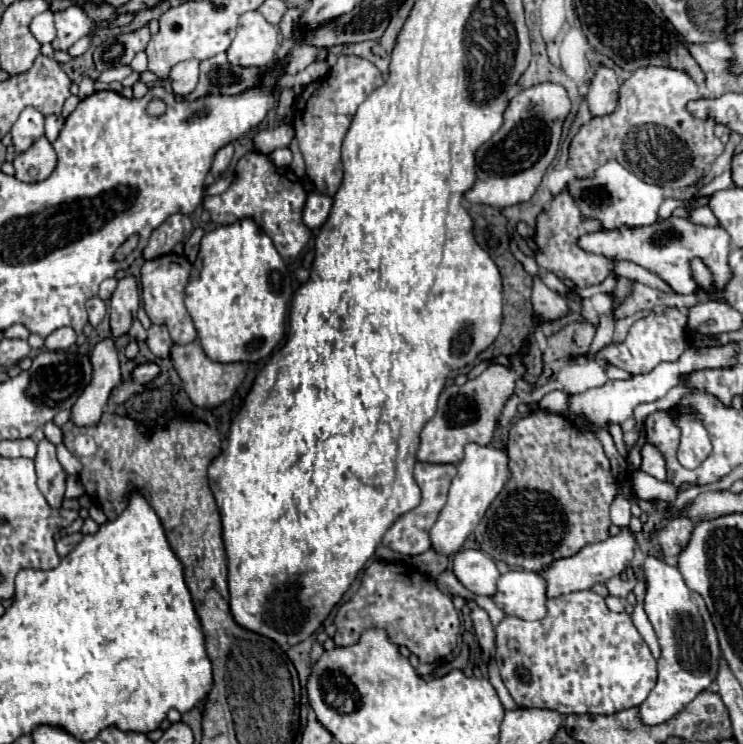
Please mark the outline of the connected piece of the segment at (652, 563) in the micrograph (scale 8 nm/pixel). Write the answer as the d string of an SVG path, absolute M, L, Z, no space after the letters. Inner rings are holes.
M646 556L646 598L644 612L654 626L662 654L658 658L658 680L648 698L638 706L640 722L648 726L662 724L678 714L686 704L690 704L696 694L706 690L720 668L720 646L716 630L706 610L702 596L692 592L676 566L666 564L656 556Z

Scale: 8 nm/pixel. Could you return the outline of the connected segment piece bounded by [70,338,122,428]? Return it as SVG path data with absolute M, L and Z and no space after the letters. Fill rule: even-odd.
M112 338L102 340L94 348L90 360L94 370L92 380L82 396L76 400L76 404L70 408L70 420L80 428L96 426L100 422L102 414L108 408L108 396L112 394L112 388L122 382L120 362Z

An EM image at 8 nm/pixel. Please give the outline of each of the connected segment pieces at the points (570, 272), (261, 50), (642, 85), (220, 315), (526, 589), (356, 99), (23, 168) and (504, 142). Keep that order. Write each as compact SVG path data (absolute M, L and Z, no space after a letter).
M568 190L560 192L558 196L554 196L550 206L544 212L540 212L538 218L536 218L534 242L538 244L538 250L534 252L534 258L536 258L538 266L544 268L544 270L554 272L558 278L566 278L566 280L574 282L580 288L588 288L588 286L604 282L604 278L610 274L608 258L584 252L576 244L576 240L582 234L590 234L590 232L598 232L598 230L604 230L600 220L584 218L580 208L576 208L576 200L572 200L570 192Z
M246 12L238 20L238 34L228 48L228 62L244 68L264 68L274 60L278 30L260 14Z
M646 66L632 72L632 76L620 86L620 100L614 112L608 116L594 116L586 122L570 142L570 158L568 168L576 172L576 178L594 176L596 168L606 164L608 160L618 160L626 170L636 174L640 180L648 184L656 184L662 188L682 188L696 184L704 170L722 154L724 144L714 134L714 120L696 120L688 110L686 104L690 100L702 98L700 86L688 76L684 70L664 68L664 66Z
M244 218L204 234L184 302L210 360L258 362L270 356L284 338L290 298L290 272L270 236L254 220Z
M510 570L502 574L492 600L504 606L504 614L522 620L542 620L548 612L546 582L542 574L530 570Z
M338 56L334 70L318 80L308 84L302 90L298 108L296 108L296 138L300 144L300 152L306 162L306 174L312 178L316 190L320 194L334 196L342 184L342 160L340 146L350 128L350 122L356 114L356 108L366 100L370 92L384 84L382 72L368 60L358 56Z
M46 136L36 140L26 152L16 154L14 168L16 178L22 182L40 182L46 180L56 168L56 152Z
M546 82L518 92L508 102L502 128L476 152L476 182L464 198L472 204L488 204L496 208L530 200L556 156L562 122L568 112L570 98L560 84Z

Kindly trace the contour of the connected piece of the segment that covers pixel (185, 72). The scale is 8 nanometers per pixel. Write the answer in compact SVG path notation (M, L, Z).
M184 60L180 64L176 64L170 72L170 82L172 82L172 90L174 94L178 96L184 96L184 94L190 94L196 84L198 84L198 60Z

